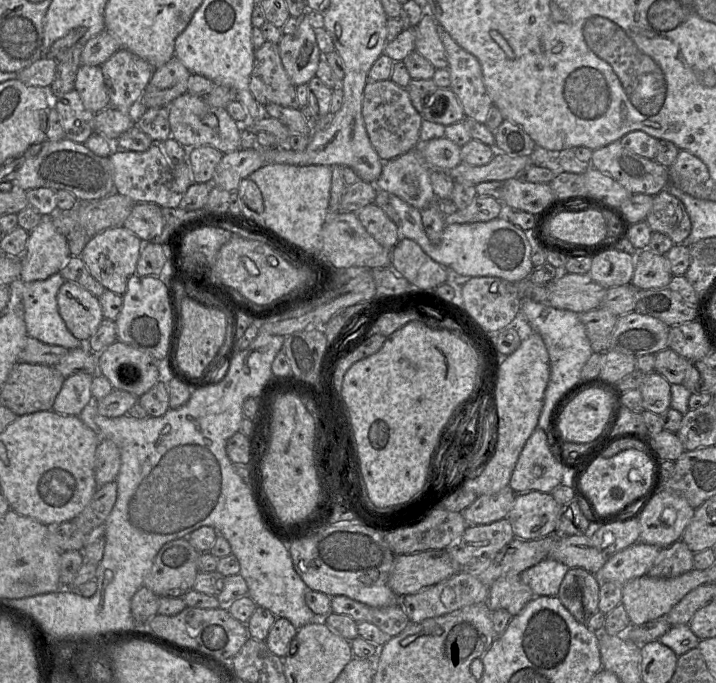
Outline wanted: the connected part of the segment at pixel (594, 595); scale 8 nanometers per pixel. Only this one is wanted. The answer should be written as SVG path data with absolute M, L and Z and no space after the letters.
M570 568L557 597L577 621L587 624L589 618L599 610L600 586L601 582L595 574L583 568Z

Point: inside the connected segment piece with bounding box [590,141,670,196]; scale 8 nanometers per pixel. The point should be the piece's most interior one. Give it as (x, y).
(637, 174)

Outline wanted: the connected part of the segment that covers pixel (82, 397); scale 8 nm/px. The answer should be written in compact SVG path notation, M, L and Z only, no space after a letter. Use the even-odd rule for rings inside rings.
M78 373L65 378L52 410L61 414L79 415L89 402L94 402L91 392L93 375Z

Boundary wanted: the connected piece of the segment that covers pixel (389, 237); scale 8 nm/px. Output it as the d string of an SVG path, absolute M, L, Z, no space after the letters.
M375 203L361 209L357 216L366 231L383 247L393 249L400 240L398 227Z

